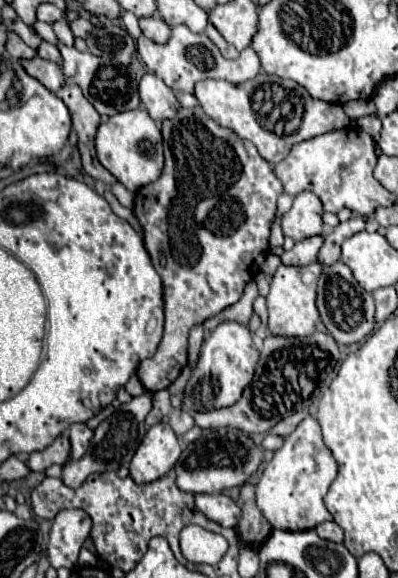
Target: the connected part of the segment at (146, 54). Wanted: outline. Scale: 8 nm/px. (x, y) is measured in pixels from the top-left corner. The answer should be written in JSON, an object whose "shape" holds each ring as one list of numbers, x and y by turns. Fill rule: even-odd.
{"shape":[[176,25,172,27,172,35,168,39,168,43,160,45,156,41,150,41,146,37,140,37,136,41,136,47,138,47,138,55,140,59,146,63,146,67,160,75,164,83,170,85,172,81,172,89,174,91,188,91,192,93,192,87,196,81,202,81,206,77,214,77,214,79,226,79,226,81,232,81,232,83,244,83,252,77,256,77,260,73,260,59,258,55,254,53,252,47,246,47,238,59,234,61,224,61,224,57,220,55,218,47,206,37,206,33,192,33,188,27,184,25]]}

